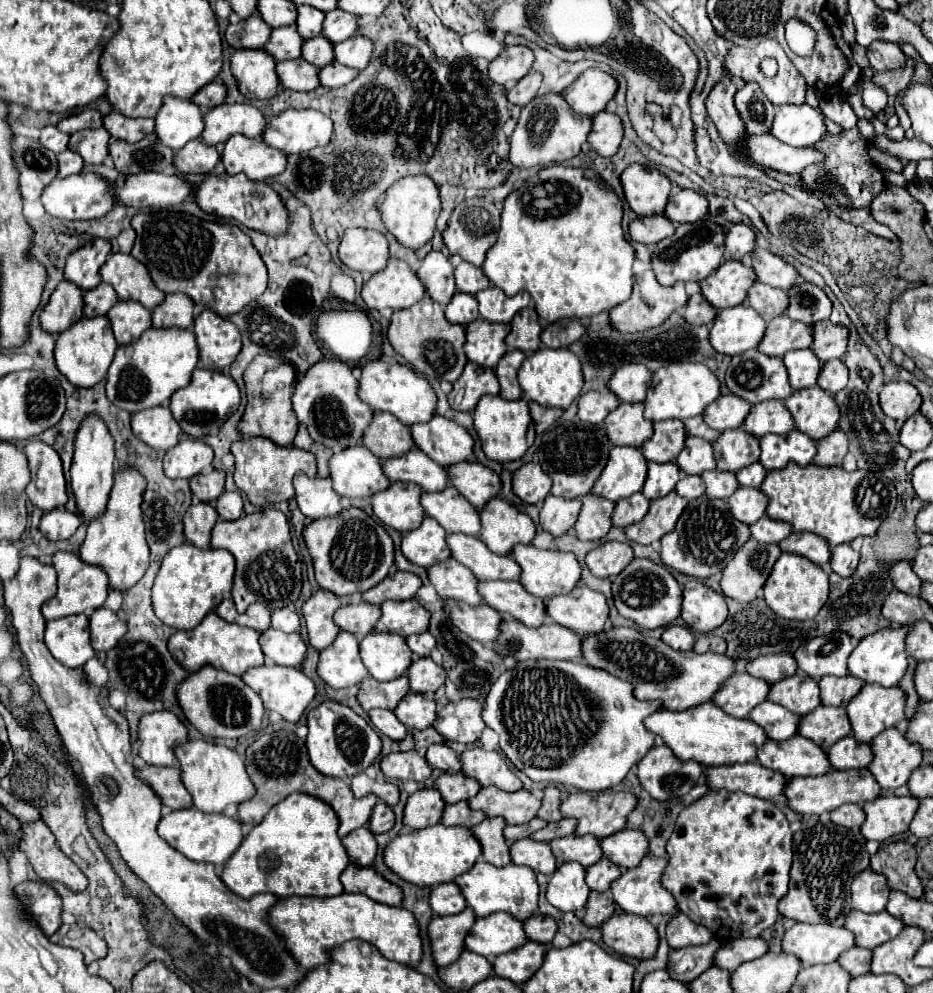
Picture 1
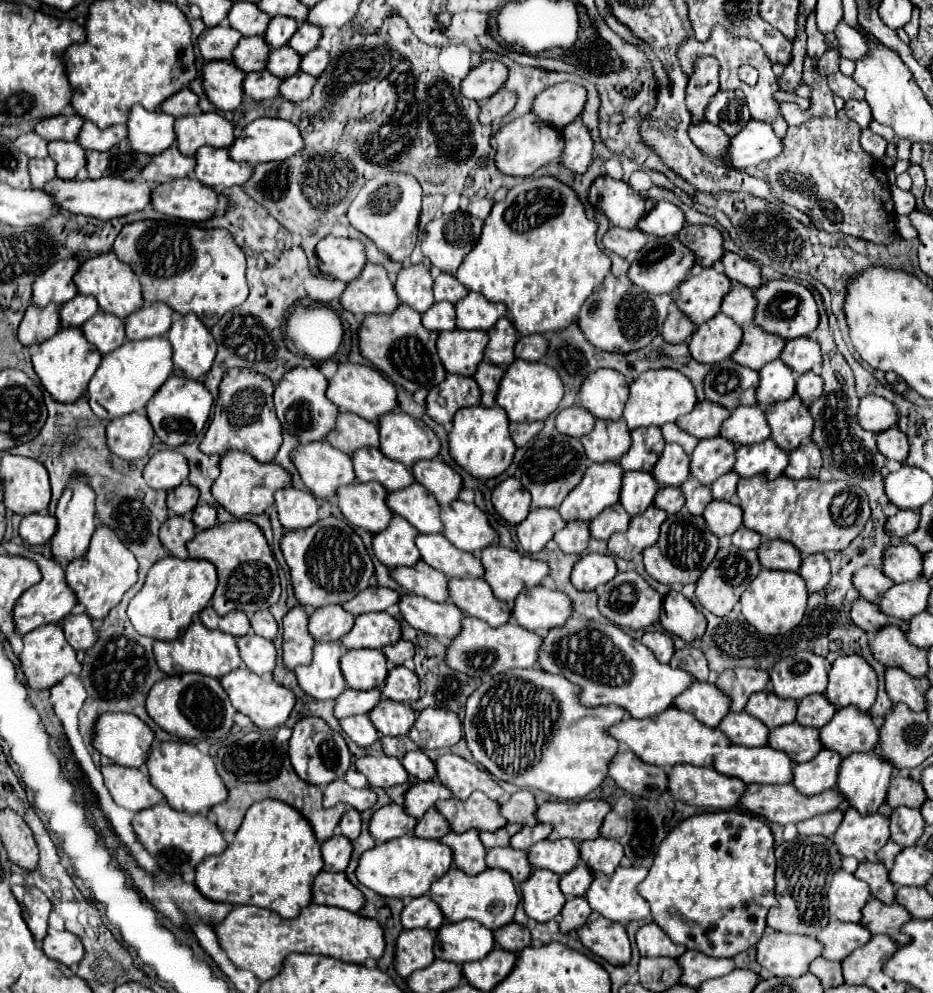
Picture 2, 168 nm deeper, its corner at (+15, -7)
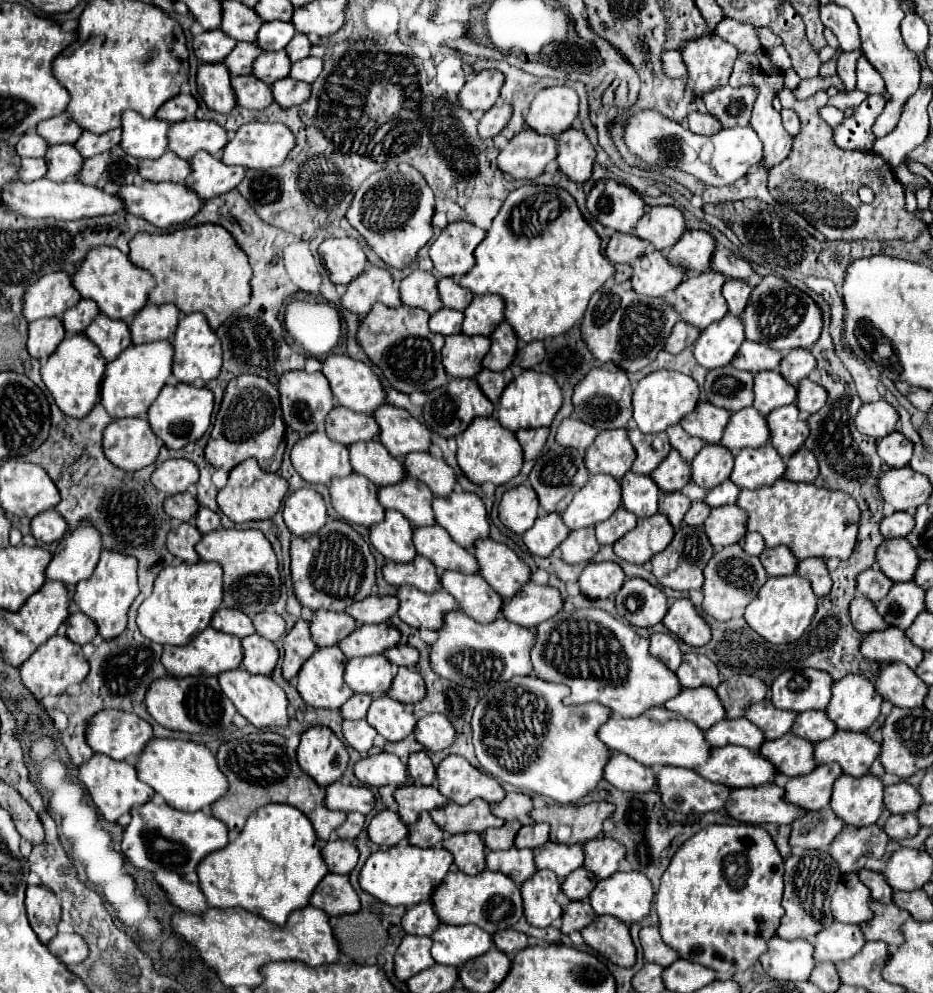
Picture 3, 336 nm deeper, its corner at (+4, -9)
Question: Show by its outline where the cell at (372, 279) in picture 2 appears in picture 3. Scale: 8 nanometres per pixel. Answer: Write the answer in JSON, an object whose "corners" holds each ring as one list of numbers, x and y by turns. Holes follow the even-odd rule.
{"corners":[[369,267,347,285,347,293,341,297,341,305,359,317,365,317,377,301,387,307,401,305,399,289,393,287,393,277,383,267]]}

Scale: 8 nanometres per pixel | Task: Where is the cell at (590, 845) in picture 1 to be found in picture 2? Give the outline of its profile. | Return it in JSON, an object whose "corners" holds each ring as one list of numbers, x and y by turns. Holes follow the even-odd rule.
{"corners":[[544,839,528,849,528,861,534,869,548,869,558,875,564,875,572,871,580,861,578,845,572,839]]}

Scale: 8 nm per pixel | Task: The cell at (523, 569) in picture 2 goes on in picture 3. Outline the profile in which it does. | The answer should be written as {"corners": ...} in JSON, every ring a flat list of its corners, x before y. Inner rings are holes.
{"corners":[[493,539,475,543,475,557,479,561,479,575,509,601,519,589,531,581,531,567,517,557,507,545]]}

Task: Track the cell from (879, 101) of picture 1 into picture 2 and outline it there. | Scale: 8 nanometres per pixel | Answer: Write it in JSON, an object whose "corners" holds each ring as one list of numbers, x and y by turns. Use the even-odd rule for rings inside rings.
{"corners":[[850,99,846,101,846,107,844,107,846,115,850,121,854,121,860,129,866,129,872,121,872,115,870,115,870,107,866,101,856,101,856,99]]}

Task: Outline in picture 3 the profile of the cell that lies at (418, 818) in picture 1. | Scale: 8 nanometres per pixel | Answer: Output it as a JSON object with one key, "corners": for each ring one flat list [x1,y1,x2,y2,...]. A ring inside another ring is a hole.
{"corners":[[389,809,377,813,371,819,367,831,369,831,369,839,379,847,393,847,409,837,409,827,403,825,403,821,399,821,399,815]]}

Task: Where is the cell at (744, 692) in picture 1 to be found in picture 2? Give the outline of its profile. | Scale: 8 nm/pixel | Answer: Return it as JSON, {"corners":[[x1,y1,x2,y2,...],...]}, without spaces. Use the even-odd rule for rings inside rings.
{"corners":[[694,681,692,687,688,687,672,701,672,705,676,709,692,713,706,727,716,727,728,713,728,699,724,699,720,691,716,691,716,687,710,683]]}

